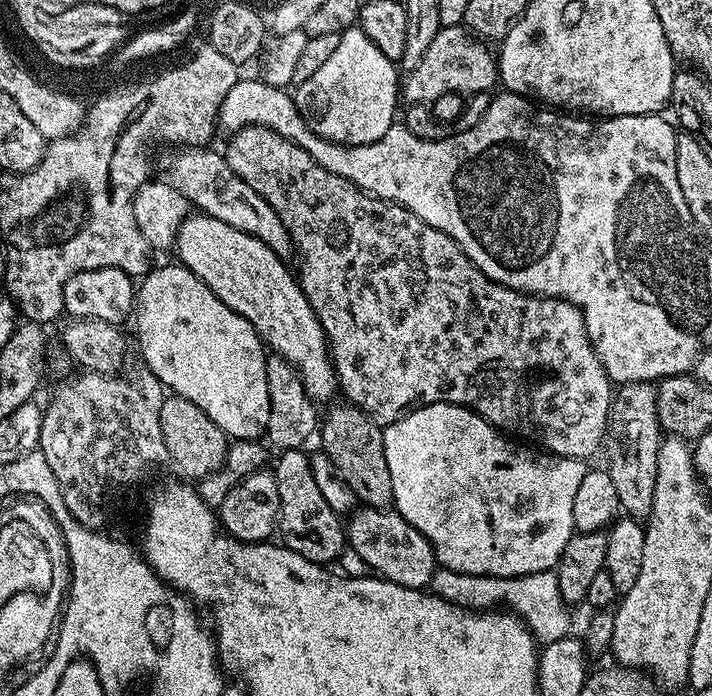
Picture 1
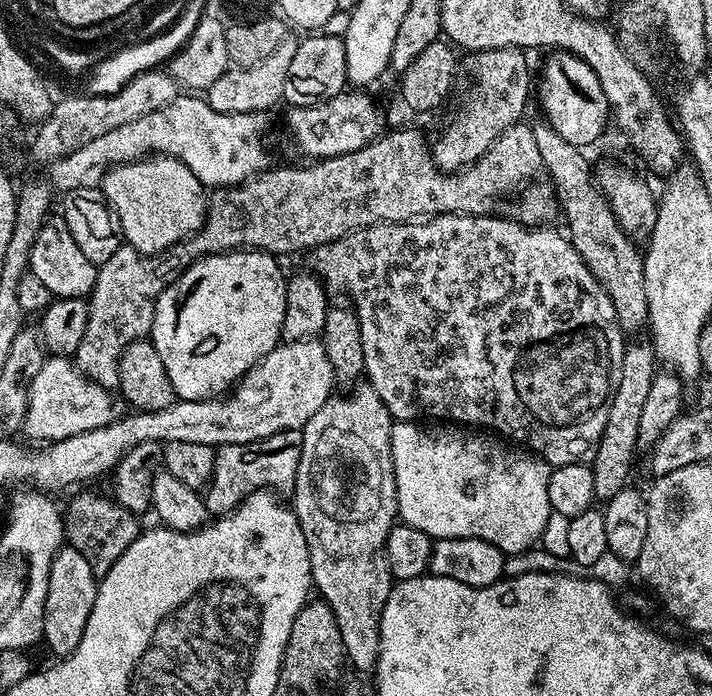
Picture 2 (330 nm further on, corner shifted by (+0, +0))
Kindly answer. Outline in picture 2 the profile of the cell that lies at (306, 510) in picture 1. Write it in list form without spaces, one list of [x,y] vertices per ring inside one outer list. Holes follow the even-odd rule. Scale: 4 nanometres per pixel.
[[[286,430],[270,434],[270,438],[262,438],[258,442],[227,444],[217,448],[212,481],[203,493],[209,517],[219,518],[228,515],[252,492],[271,490],[276,494],[291,493],[296,486],[303,437],[303,431]]]

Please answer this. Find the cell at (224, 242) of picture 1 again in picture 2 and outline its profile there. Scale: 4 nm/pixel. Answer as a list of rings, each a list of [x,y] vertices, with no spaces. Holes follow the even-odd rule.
[[[153,154],[129,164],[114,164],[104,175],[102,191],[118,214],[127,247],[139,252],[165,252],[179,240],[192,236],[204,225],[208,196],[204,184],[173,156]]]

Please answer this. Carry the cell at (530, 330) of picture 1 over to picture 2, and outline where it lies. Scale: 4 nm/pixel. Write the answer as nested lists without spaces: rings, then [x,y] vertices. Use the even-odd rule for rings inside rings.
[[[496,215],[434,216],[406,224],[375,224],[324,244],[321,248],[311,249],[310,268],[323,280],[325,288],[333,293],[345,292],[349,296],[347,299],[355,308],[360,323],[364,376],[378,398],[382,398],[393,421],[416,422],[428,418],[424,416],[436,416],[432,418],[440,422],[491,430],[535,452],[553,466],[588,464],[595,461],[596,449],[600,447],[609,425],[610,402],[622,374],[626,336],[620,330],[614,302],[610,302],[606,290],[596,281],[594,274],[590,274],[586,262],[582,262],[578,250],[563,231],[555,232],[552,226],[525,226],[519,219],[503,220]]]

